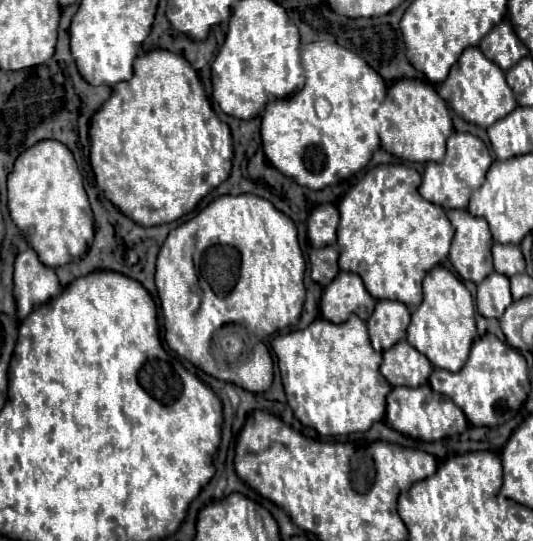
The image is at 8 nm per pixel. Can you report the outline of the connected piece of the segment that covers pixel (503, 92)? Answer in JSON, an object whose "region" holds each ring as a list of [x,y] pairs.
{"region":[[[469,47],[463,51],[463,55],[459,57],[459,61],[451,67],[449,77],[437,85],[439,95],[443,95],[443,99],[447,99],[447,105],[465,121],[479,125],[479,127],[489,127],[495,121],[503,119],[505,115],[509,115],[515,107],[517,107],[517,99],[511,91],[511,87],[507,87],[505,81],[505,73],[501,71],[501,67],[497,67],[493,61],[489,61],[479,47]]]}

